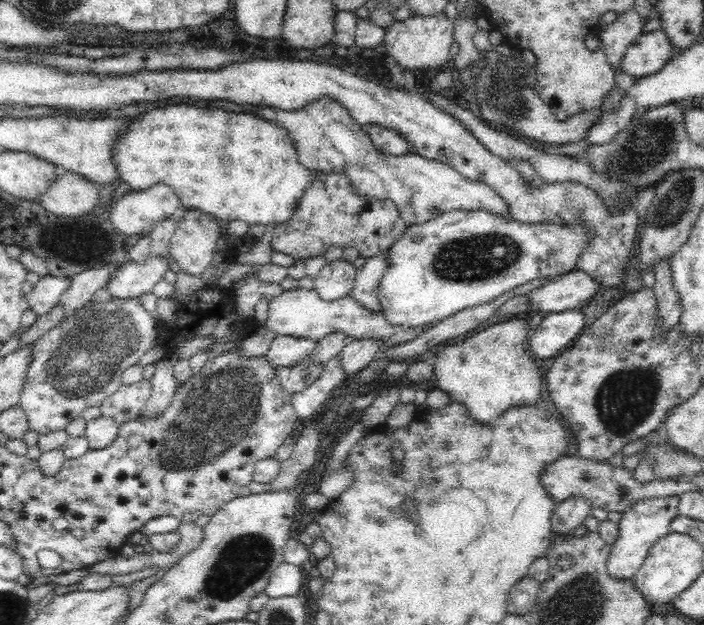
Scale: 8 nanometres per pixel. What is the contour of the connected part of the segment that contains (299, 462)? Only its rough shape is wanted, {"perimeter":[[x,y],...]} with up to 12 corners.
{"perimeter":[[318,426],[305,428],[266,485],[252,480],[251,495],[294,488],[299,474],[314,464]]}

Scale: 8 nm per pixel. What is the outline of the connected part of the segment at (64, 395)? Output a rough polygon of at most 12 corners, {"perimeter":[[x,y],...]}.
{"perimeter":[[106,288],[34,342],[19,403],[65,430],[158,345]]}

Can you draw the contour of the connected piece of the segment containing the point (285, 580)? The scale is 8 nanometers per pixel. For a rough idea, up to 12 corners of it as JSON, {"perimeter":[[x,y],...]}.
{"perimeter":[[286,562],[270,572],[263,594],[296,597],[300,568]]}

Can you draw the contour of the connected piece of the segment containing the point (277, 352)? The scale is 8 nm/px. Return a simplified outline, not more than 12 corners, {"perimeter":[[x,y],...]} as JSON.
{"perimeter":[[277,335],[263,357],[276,368],[311,356],[318,340]]}

